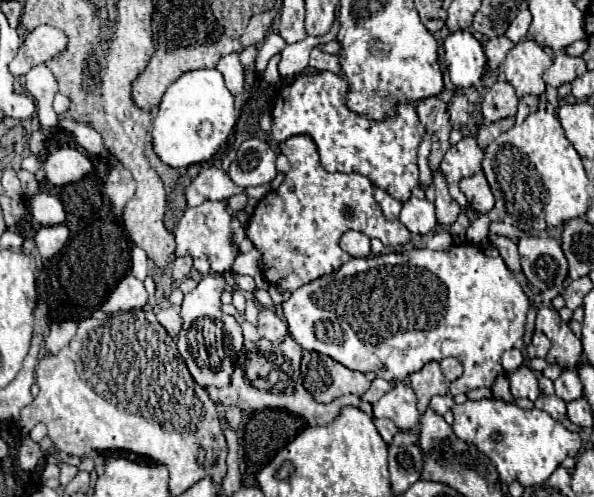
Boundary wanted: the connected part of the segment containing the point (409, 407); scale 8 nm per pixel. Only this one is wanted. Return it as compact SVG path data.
M394 383L394 389L388 391L376 405L376 417L392 419L400 431L412 431L420 423L420 411L416 407L416 395L404 383Z

